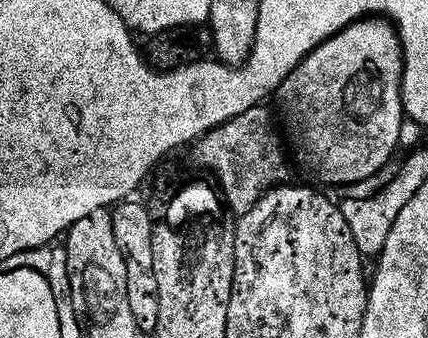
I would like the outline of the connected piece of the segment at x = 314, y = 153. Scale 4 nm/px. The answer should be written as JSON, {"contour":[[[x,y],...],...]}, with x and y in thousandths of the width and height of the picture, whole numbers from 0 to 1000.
{"contour":[[[888,47],[825,65],[724,154],[640,281],[654,299],[652,346],[673,370],[689,488],[713,491],[731,541],[780,556],[855,533],[909,488],[949,364],[942,234],[935,95]]]}

